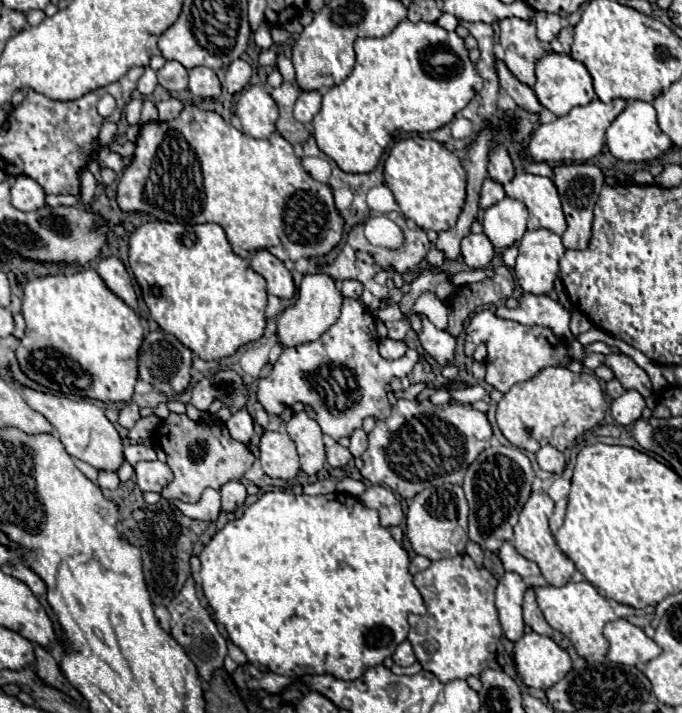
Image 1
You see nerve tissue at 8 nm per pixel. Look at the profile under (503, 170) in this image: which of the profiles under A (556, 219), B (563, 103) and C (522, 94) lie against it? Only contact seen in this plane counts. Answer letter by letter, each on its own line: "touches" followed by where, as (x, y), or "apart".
A: touches (512, 178)
B: apart
C: apart

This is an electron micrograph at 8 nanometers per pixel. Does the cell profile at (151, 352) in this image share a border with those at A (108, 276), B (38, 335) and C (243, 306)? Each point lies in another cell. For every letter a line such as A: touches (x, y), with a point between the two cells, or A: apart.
A: apart
B: touches (138, 354)
C: touches (179, 340)

